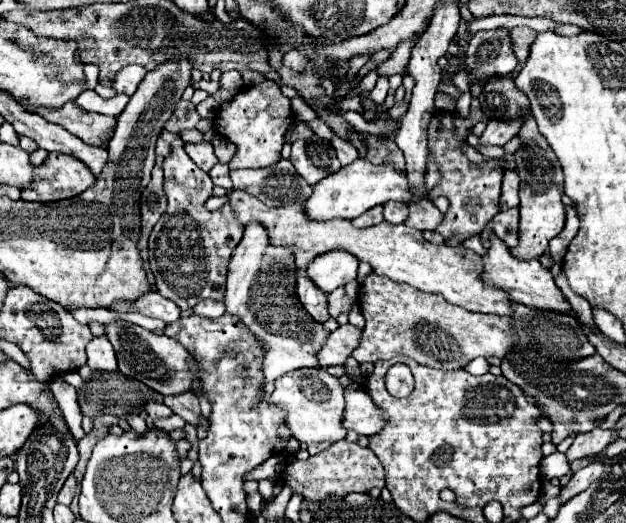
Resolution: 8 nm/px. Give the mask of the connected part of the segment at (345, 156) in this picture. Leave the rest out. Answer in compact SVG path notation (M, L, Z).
M334 135L334 137L330 139L330 143L332 143L332 147L336 149L336 155L338 155L338 159L340 159L342 165L348 165L348 163L352 163L354 159L358 159L356 147L350 145L350 143L344 141L344 139L338 139L338 135Z

